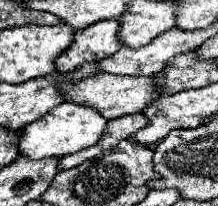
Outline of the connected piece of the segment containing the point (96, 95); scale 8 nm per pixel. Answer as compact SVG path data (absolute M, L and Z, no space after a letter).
M100 74L100 76L88 76L88 80L80 80L80 84L64 84L60 92L64 92L64 102L74 104L88 104L90 108L96 108L104 118L114 120L126 114L142 112L148 104L152 104L160 94L156 90L156 78L150 76L112 76L112 74Z

